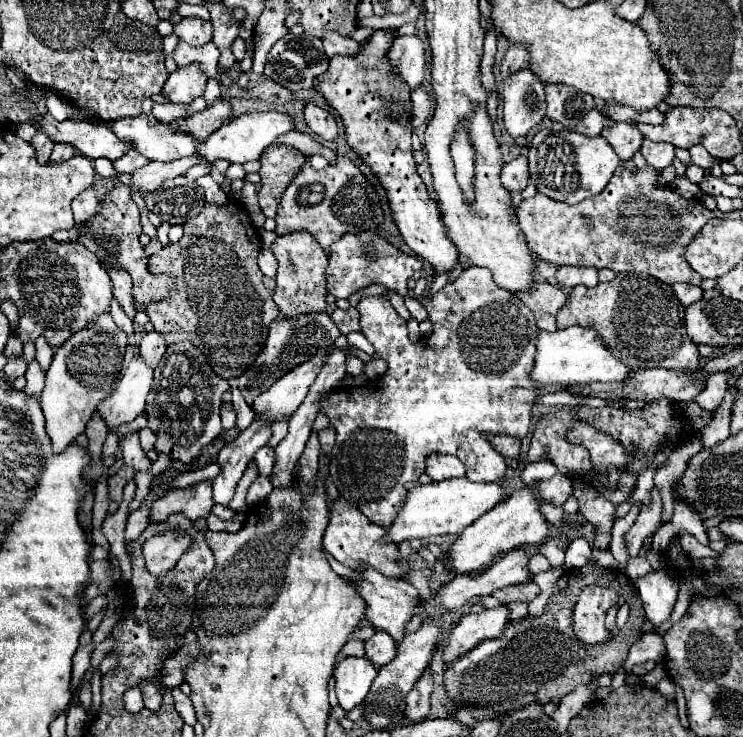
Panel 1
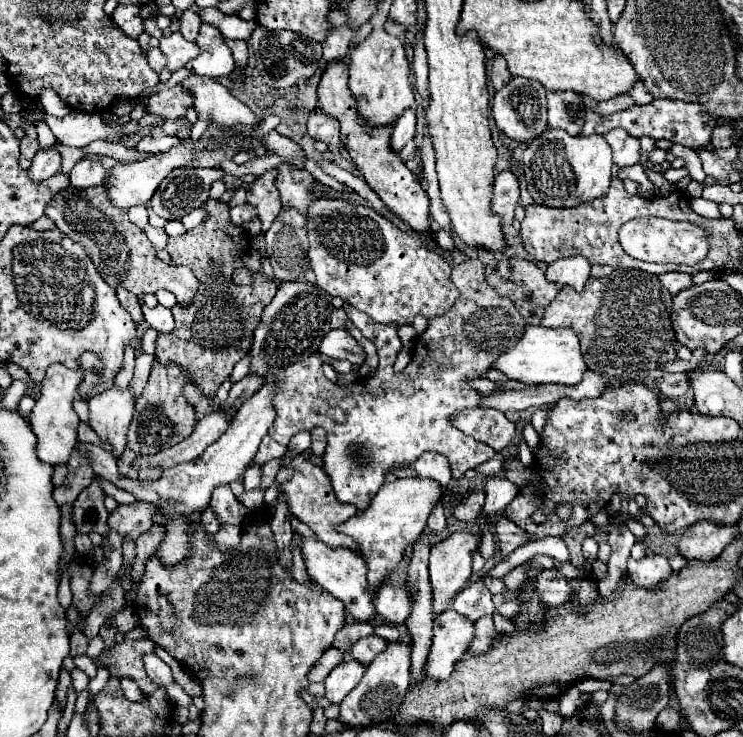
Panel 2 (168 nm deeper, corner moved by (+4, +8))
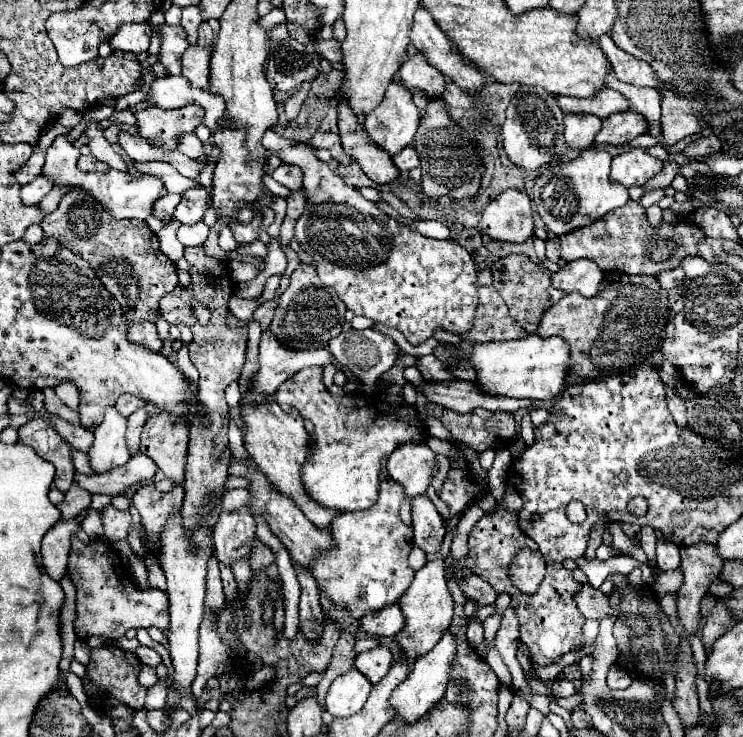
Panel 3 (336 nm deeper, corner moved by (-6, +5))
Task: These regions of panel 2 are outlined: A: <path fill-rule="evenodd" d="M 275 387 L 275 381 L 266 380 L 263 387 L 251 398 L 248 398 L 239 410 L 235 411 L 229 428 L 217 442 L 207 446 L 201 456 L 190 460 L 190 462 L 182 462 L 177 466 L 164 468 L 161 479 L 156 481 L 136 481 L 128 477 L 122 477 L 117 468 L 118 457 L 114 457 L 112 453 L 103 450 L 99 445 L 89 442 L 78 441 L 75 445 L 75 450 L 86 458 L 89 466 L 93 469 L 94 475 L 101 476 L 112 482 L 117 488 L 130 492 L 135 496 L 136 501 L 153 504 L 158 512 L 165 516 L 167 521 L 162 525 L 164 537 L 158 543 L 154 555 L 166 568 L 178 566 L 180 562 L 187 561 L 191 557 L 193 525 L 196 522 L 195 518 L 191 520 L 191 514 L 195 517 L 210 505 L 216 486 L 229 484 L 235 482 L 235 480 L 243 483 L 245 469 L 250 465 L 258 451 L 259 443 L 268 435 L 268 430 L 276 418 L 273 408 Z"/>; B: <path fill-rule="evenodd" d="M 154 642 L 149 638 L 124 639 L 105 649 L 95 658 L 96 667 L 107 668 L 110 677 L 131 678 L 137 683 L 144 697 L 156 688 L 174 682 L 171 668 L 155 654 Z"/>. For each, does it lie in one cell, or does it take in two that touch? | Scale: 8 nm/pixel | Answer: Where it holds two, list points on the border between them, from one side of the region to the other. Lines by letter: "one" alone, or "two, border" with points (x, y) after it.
A: one
B: two, border (153, 653), (146, 653), (142, 657), (142, 663), (148, 677), (158, 686)

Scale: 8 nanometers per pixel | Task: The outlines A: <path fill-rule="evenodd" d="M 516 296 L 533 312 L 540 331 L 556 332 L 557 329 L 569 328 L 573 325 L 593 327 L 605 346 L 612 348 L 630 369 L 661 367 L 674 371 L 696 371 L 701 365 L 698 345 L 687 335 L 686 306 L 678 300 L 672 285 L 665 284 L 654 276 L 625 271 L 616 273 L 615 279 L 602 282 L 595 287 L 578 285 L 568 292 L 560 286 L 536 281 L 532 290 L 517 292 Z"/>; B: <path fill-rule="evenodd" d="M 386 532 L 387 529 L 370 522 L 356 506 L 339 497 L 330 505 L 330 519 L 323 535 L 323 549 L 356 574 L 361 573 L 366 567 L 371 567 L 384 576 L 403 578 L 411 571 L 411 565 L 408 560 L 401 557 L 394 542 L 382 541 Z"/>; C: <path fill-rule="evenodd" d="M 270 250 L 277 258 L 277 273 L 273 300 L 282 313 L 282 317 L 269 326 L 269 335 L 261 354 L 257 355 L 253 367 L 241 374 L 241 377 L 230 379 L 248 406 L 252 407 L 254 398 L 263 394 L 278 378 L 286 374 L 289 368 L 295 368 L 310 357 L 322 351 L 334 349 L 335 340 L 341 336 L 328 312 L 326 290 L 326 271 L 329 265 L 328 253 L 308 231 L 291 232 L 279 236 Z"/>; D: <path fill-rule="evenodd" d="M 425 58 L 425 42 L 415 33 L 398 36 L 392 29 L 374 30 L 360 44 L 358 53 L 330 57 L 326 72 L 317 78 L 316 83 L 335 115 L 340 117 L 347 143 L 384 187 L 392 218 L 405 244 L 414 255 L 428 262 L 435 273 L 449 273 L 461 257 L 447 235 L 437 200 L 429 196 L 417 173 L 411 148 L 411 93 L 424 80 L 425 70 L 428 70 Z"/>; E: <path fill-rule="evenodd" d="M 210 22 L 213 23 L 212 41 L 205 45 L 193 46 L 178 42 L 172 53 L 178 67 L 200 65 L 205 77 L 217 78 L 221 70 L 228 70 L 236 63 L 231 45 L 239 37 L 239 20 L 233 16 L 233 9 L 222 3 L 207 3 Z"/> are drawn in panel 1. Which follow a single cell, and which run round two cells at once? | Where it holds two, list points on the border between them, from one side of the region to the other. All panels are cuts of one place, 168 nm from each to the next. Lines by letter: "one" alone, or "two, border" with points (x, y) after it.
A: two, border (567, 292), (564, 304), (556, 313), (555, 325), (558, 328)
B: one
C: two, border (328, 312), (301, 314), (294, 318), (282, 317)
D: two, border (396, 35), (389, 46), (386, 59), (411, 91)
E: two, border (212, 41), (219, 52), (218, 65), (221, 69)

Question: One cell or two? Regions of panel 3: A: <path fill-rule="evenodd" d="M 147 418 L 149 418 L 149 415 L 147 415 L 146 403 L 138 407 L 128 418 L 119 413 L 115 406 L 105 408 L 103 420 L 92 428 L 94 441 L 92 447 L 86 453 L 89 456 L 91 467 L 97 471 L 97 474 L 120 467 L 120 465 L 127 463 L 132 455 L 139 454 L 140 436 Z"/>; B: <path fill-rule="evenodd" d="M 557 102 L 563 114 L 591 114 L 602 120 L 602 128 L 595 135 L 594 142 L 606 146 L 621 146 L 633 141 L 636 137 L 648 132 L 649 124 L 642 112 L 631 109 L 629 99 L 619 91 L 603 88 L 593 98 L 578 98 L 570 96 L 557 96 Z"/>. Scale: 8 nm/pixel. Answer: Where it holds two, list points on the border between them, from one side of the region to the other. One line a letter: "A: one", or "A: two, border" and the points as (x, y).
A: two, border (128, 418), (126, 445), (131, 455)
B: two, border (630, 109), (612, 113), (601, 119)

